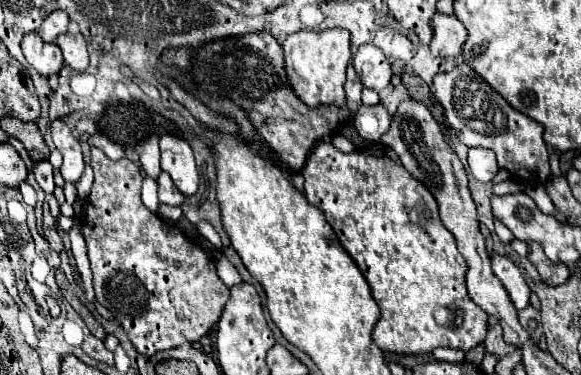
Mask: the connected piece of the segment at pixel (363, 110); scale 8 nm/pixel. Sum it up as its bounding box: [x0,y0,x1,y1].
[354,103,392,141]

